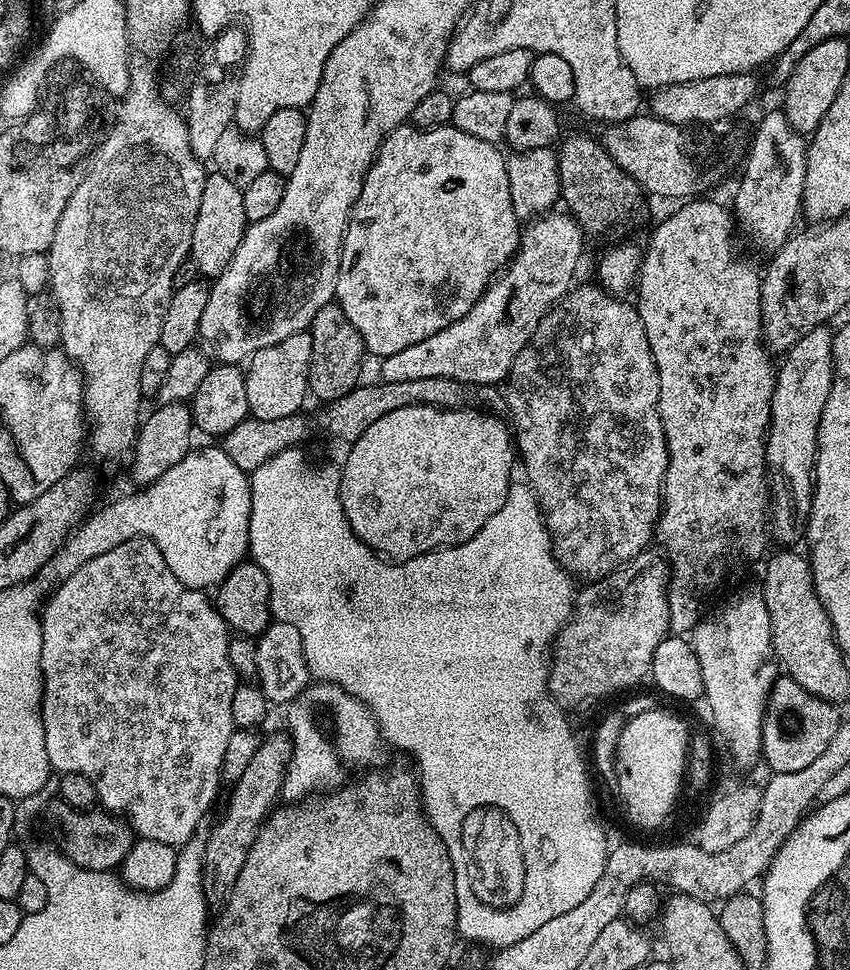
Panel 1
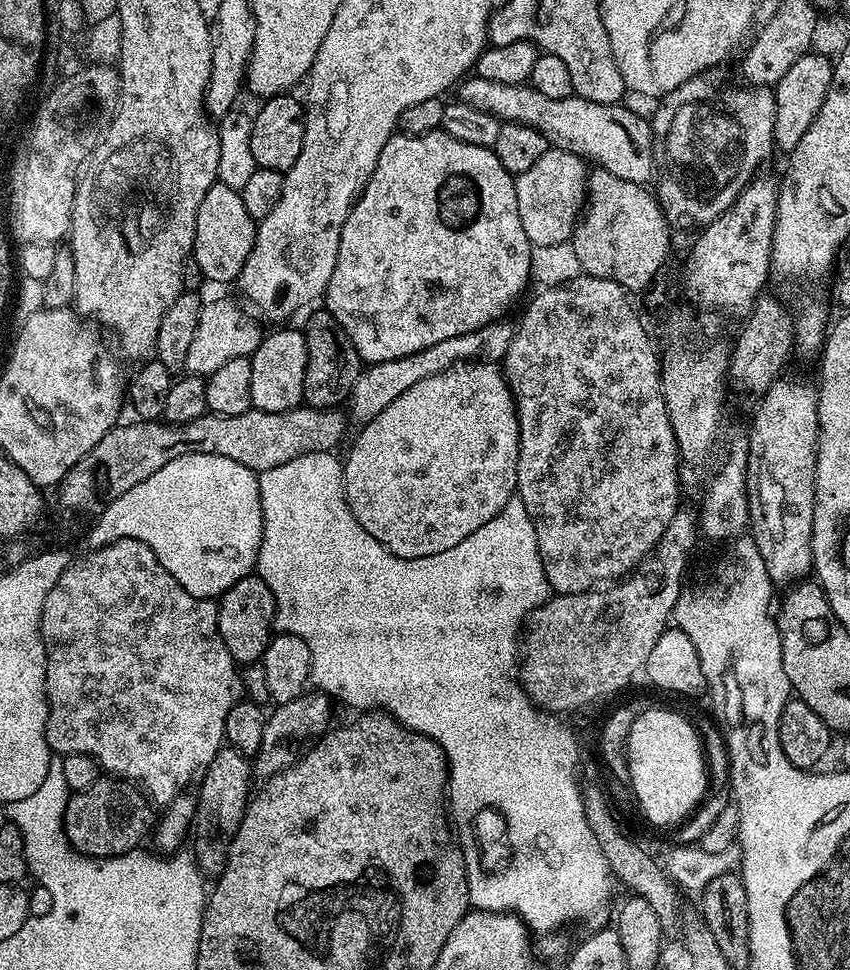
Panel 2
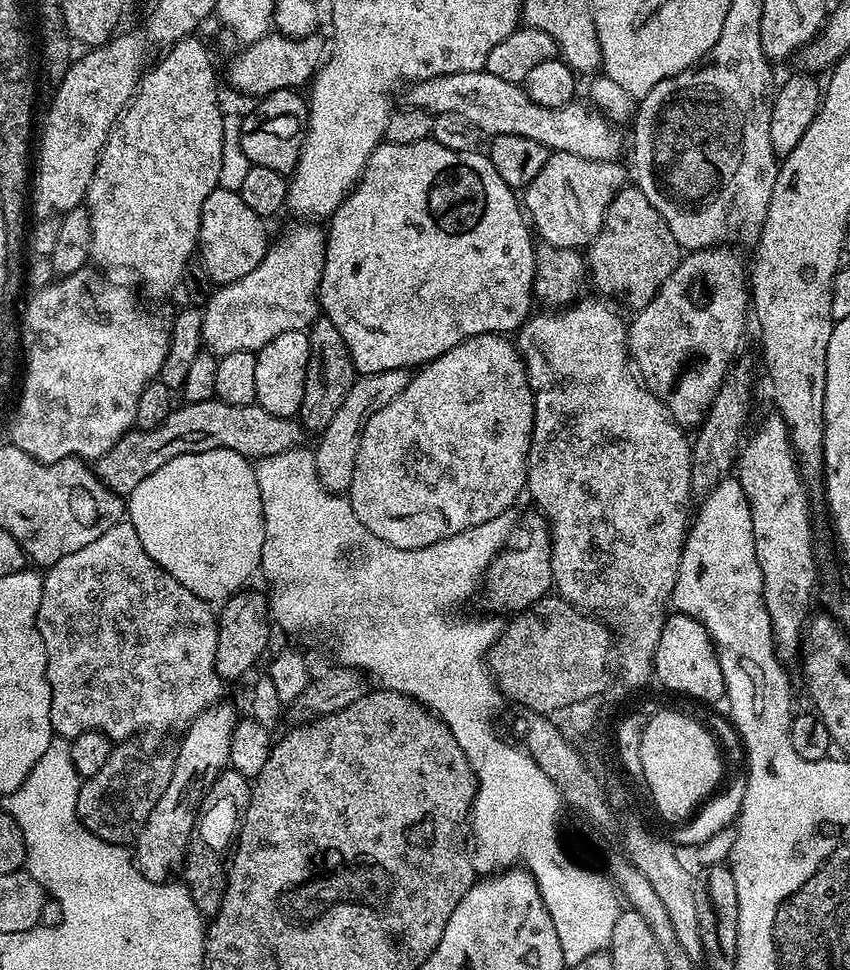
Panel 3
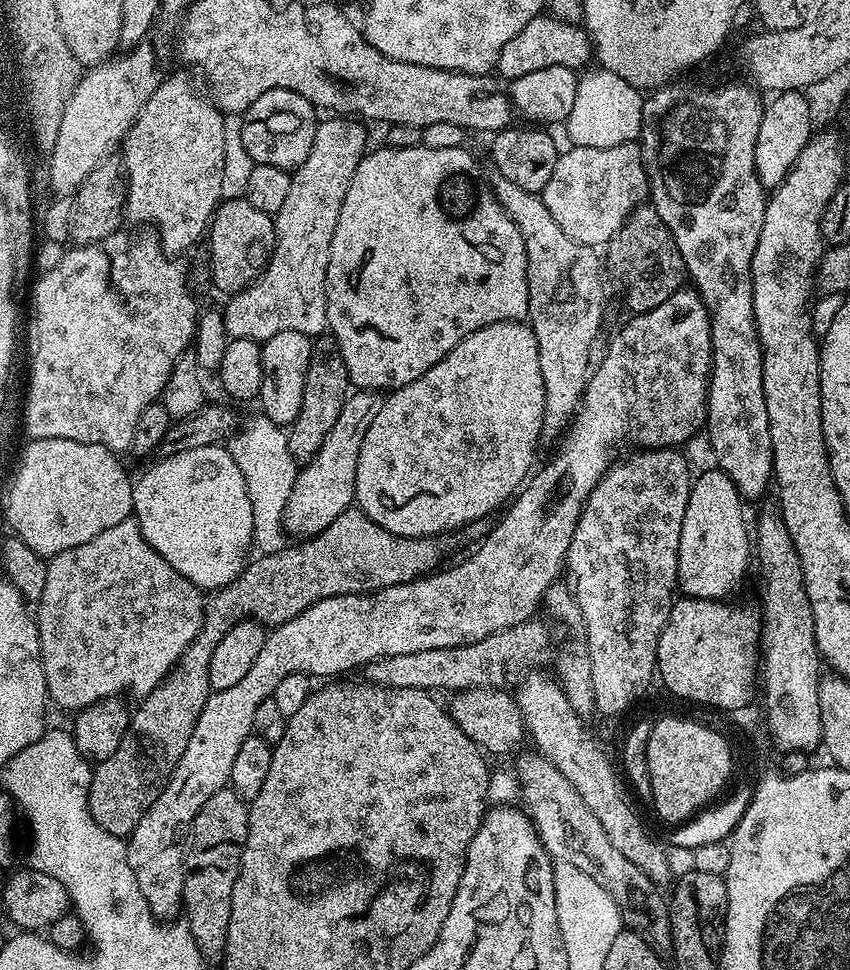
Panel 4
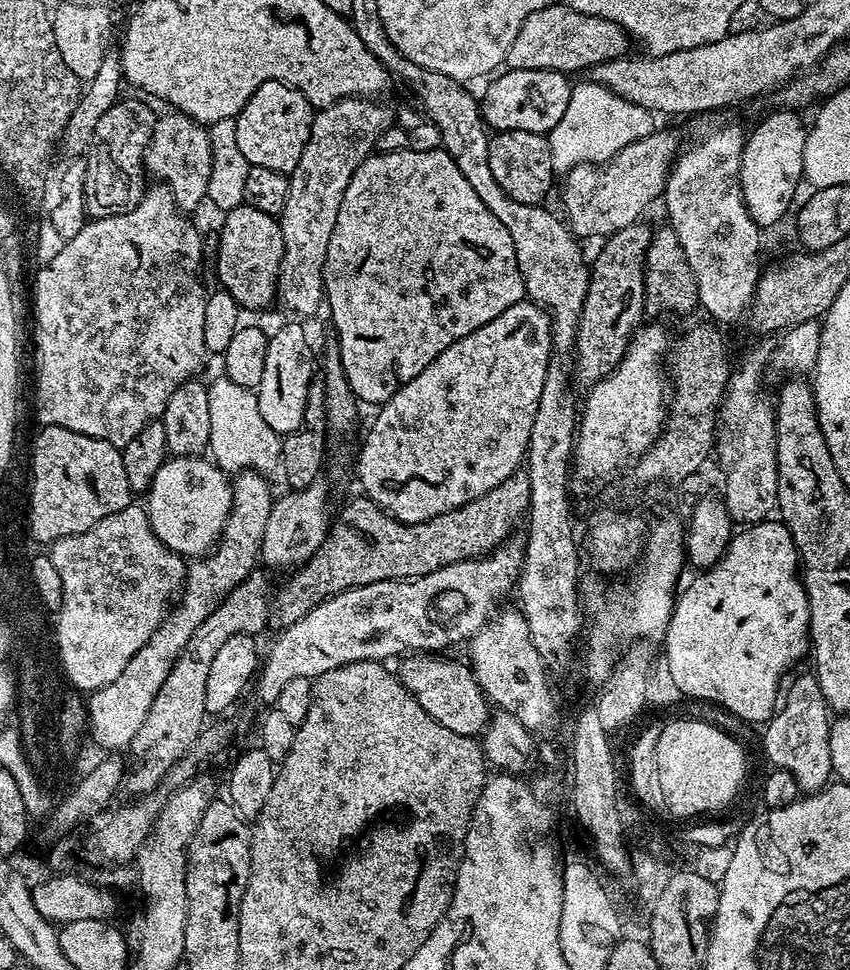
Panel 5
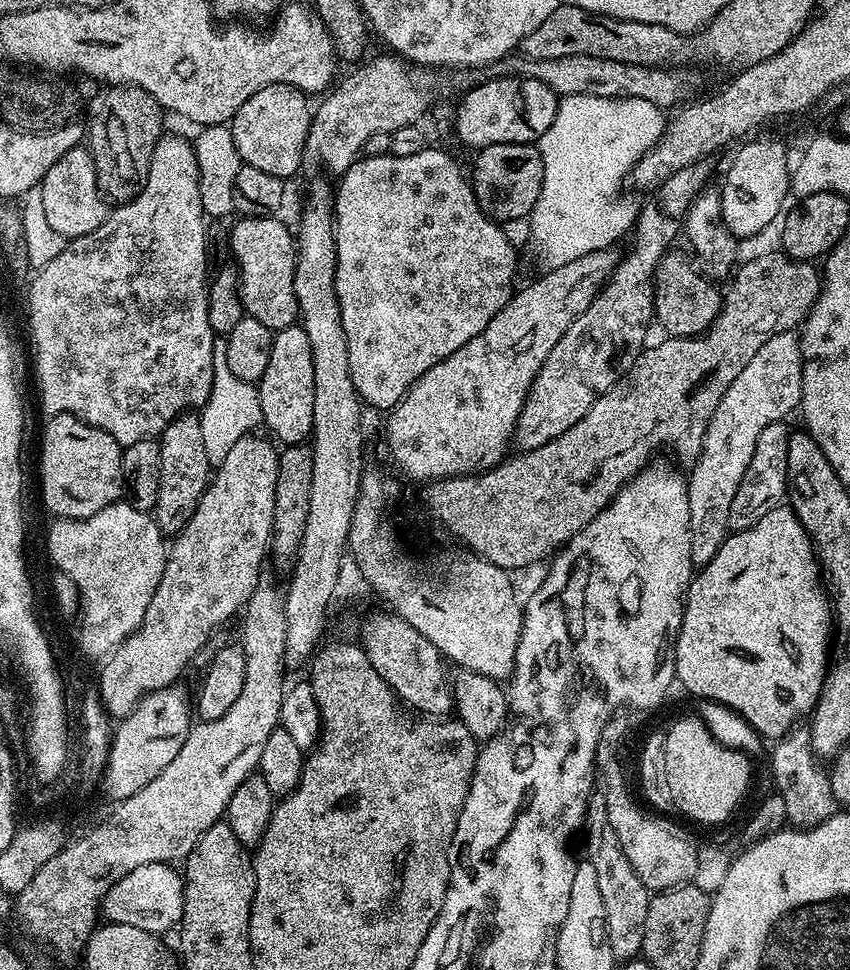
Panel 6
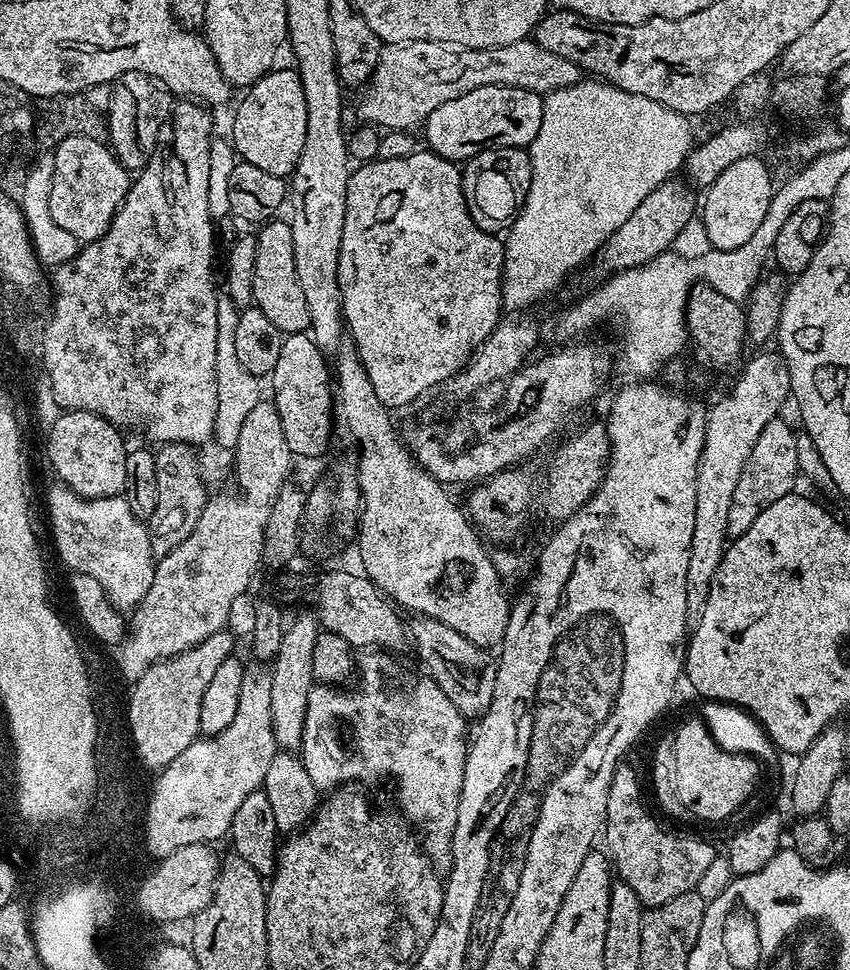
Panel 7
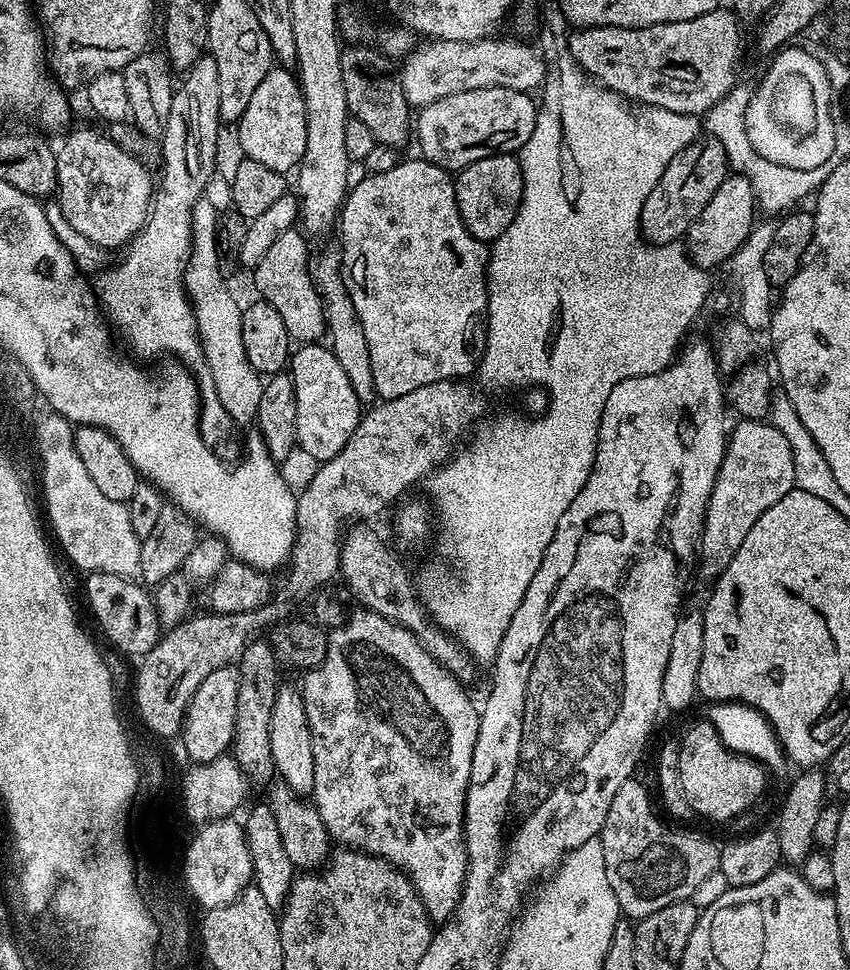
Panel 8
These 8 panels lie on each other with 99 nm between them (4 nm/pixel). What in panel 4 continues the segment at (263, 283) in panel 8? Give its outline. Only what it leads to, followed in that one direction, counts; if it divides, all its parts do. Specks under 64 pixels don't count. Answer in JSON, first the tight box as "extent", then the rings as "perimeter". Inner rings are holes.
{"extent":[206,198,276,294],"perimeter":[[[243,198],[224,200],[216,205],[212,222],[206,233],[208,264],[212,267],[212,280],[220,292],[235,294],[260,277],[276,245],[276,226],[267,212],[250,206]]]}

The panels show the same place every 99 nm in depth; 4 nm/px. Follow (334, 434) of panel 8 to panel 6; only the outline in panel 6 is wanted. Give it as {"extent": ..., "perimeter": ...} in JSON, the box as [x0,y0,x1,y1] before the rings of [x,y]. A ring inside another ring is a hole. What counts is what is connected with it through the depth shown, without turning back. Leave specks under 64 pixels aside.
{"extent":[258,323,314,445],"perimeter":[[[299,323],[281,328],[273,335],[270,362],[266,365],[266,374],[262,374],[258,387],[263,427],[268,427],[273,432],[271,435],[277,441],[281,440],[281,445],[304,444],[311,437],[314,422],[314,358],[310,354],[310,338],[306,338],[306,330]]]}

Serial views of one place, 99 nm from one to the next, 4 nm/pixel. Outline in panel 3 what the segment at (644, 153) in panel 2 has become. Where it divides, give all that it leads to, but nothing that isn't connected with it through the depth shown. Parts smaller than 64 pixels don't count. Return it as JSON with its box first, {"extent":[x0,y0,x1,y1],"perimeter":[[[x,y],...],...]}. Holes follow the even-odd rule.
{"extent":[407,70,626,161],"perimeter":[[[486,70],[418,80],[408,90],[407,103],[411,107],[425,108],[433,114],[462,114],[466,122],[470,122],[489,137],[522,134],[522,138],[542,142],[542,146],[546,146],[549,153],[578,154],[578,158],[591,160],[619,161],[620,155],[623,152],[625,155],[626,152],[625,133],[623,136],[616,129],[619,127],[603,116],[597,108],[587,103],[580,104],[581,102],[557,108],[538,106],[538,102],[534,102],[534,98],[530,98],[521,85],[505,82],[503,78],[494,78],[494,74]]]}

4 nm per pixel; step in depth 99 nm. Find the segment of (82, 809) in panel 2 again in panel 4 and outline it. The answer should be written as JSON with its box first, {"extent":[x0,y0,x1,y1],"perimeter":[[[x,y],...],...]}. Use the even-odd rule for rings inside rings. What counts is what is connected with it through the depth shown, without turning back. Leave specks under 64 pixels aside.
{"extent":[88,506,444,838],"perimeter":[[[353,506],[347,508],[342,514],[338,514],[338,518],[334,518],[334,522],[330,522],[330,526],[326,526],[326,530],[322,530],[317,536],[305,539],[303,541],[304,548],[285,546],[282,550],[278,550],[277,552],[265,552],[257,555],[257,560],[255,557],[251,562],[245,564],[244,569],[238,574],[238,578],[234,578],[234,582],[230,582],[225,588],[215,589],[215,591],[205,599],[202,626],[198,630],[194,642],[190,642],[190,646],[186,646],[182,658],[178,658],[178,662],[168,672],[168,676],[165,680],[159,684],[149,696],[143,697],[143,699],[137,703],[140,705],[137,706],[136,713],[134,711],[131,713],[128,721],[128,730],[124,733],[118,750],[114,750],[114,754],[110,754],[110,758],[106,758],[101,764],[93,767],[92,781],[90,782],[90,790],[88,791],[88,809],[94,818],[94,822],[98,822],[98,826],[102,826],[102,830],[106,830],[110,834],[114,834],[121,838],[127,838],[132,835],[133,830],[138,826],[142,814],[146,814],[146,810],[150,810],[154,798],[158,798],[158,794],[166,787],[168,780],[172,777],[172,772],[176,769],[178,758],[182,758],[182,750],[186,750],[186,742],[190,742],[190,734],[194,734],[194,722],[198,722],[198,714],[202,714],[202,706],[206,706],[208,697],[213,693],[212,687],[210,686],[210,657],[214,655],[214,650],[218,647],[218,642],[222,642],[223,636],[229,632],[230,626],[238,626],[238,622],[242,622],[243,620],[257,620],[259,624],[265,626],[285,624],[286,622],[290,622],[290,618],[302,614],[302,610],[314,606],[314,602],[325,600],[331,596],[359,596],[361,594],[371,594],[380,588],[389,588],[395,584],[408,584],[412,580],[418,580],[421,576],[431,573],[433,569],[439,565],[436,563],[444,556],[444,542],[443,539],[434,536],[406,538],[405,536],[399,536],[398,534],[390,534],[390,530],[382,530],[382,526],[378,526],[373,522],[369,516],[360,511],[359,507]]]}

